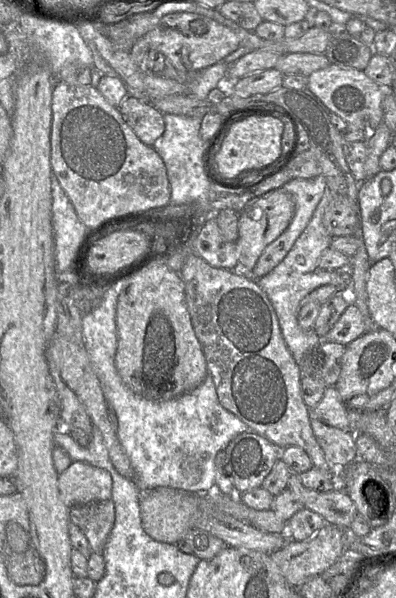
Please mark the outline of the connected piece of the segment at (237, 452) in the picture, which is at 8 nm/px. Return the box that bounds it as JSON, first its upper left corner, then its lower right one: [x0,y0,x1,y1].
[224,433,278,493]

